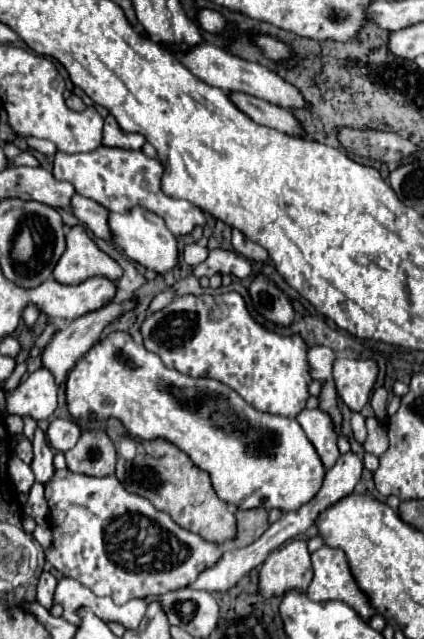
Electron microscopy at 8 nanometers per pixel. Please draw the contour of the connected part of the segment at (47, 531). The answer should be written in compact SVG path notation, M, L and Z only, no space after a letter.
M37 525L32 536L43 549L49 548L53 542L51 529L47 525Z

